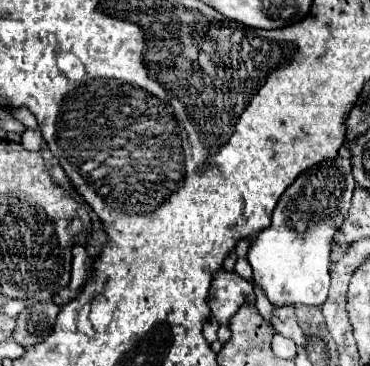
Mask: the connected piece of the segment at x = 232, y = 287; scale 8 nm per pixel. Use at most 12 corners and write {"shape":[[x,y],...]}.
{"shape":[[223,269],[213,275],[209,309],[227,325],[255,301],[253,285]]}

